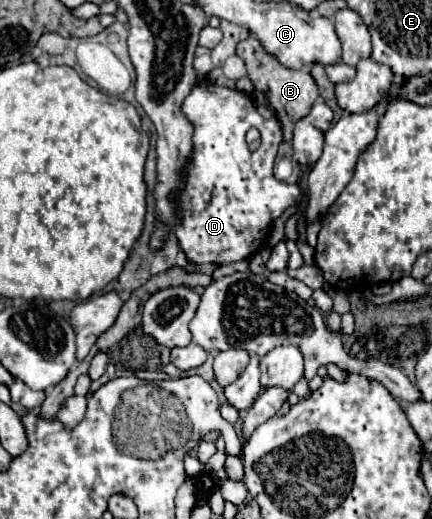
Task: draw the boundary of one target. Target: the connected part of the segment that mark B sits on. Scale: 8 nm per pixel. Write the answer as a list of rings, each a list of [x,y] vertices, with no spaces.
[[[252,35],[238,43],[236,55],[244,59],[244,63],[246,63],[246,75],[248,75],[250,81],[254,83],[254,89],[256,89],[256,91],[262,91],[262,93],[270,99],[270,103],[274,105],[274,109],[276,109],[276,113],[278,113],[278,119],[280,119],[280,123],[282,123],[282,129],[284,129],[284,141],[290,143],[290,141],[292,141],[294,123],[296,123],[298,119],[302,119],[304,115],[308,115],[310,105],[312,105],[312,103],[316,101],[316,97],[318,97],[318,87],[316,87],[314,79],[312,79],[310,73],[304,71],[304,69],[296,71],[296,69],[288,69],[288,67],[280,65],[272,55],[268,55],[268,53],[264,51],[264,47],[260,45],[260,41],[254,39]]]

